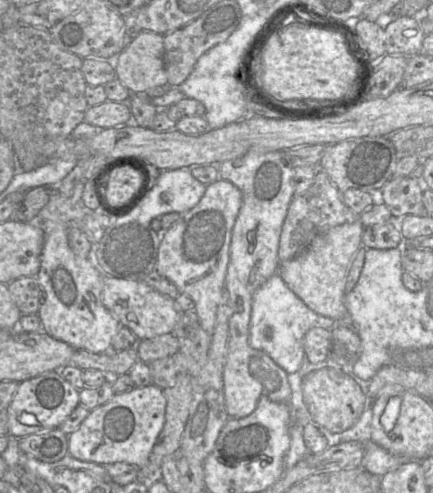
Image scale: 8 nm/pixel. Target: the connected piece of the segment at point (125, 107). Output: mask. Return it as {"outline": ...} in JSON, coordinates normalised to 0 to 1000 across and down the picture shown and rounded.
{"outline":[[[249,201],[222,215],[208,215],[194,235],[194,247],[231,260],[289,256],[305,239],[298,203],[263,207]]]}

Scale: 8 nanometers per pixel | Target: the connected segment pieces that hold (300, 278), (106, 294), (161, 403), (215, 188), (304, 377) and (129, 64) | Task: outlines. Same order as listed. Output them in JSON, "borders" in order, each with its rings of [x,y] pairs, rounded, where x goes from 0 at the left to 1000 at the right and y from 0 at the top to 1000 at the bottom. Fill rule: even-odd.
{"borders":[[[[824,444],[815,452],[799,452],[769,460],[734,477],[718,495],[686,521],[647,533],[642,554],[674,588],[718,629],[751,643],[767,645],[783,655],[804,655],[804,631],[794,617],[794,584],[815,523],[836,497],[834,477],[841,458]]],[[[259,560],[238,562],[236,613],[275,655],[298,665],[319,690],[397,675],[420,637],[404,606],[367,594],[333,570],[286,568]]],[[[356,779],[263,799],[247,817],[210,832],[180,870],[157,882],[157,921],[185,935],[231,943],[289,937],[326,951],[342,941],[379,864],[381,834],[383,803]]],[[[503,363],[476,377],[462,410],[416,434],[416,444],[372,477],[358,550],[432,596],[450,615],[462,663],[492,677],[501,625],[513,613],[529,535],[536,465],[559,418],[559,391],[533,369]]],[[[760,724],[737,736],[702,732],[693,746],[663,761],[672,787],[670,824],[677,850],[707,862],[741,864],[762,880],[781,880],[811,868],[831,848],[843,828],[848,801],[806,761],[781,748],[788,738]]],[[[323,65],[263,120],[270,160],[303,189],[386,170],[376,112],[376,73]]]]}

